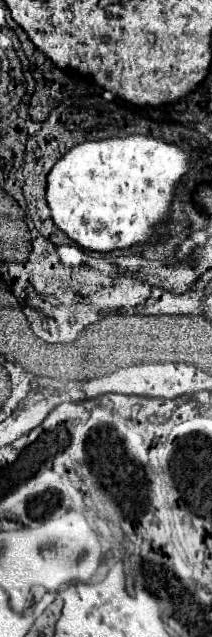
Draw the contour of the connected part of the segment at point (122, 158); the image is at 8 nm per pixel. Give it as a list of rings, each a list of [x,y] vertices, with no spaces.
[[[147,136],[107,138],[73,146],[47,176],[53,224],[87,250],[109,252],[151,242],[151,228],[169,214],[175,184],[189,170],[187,150]]]

